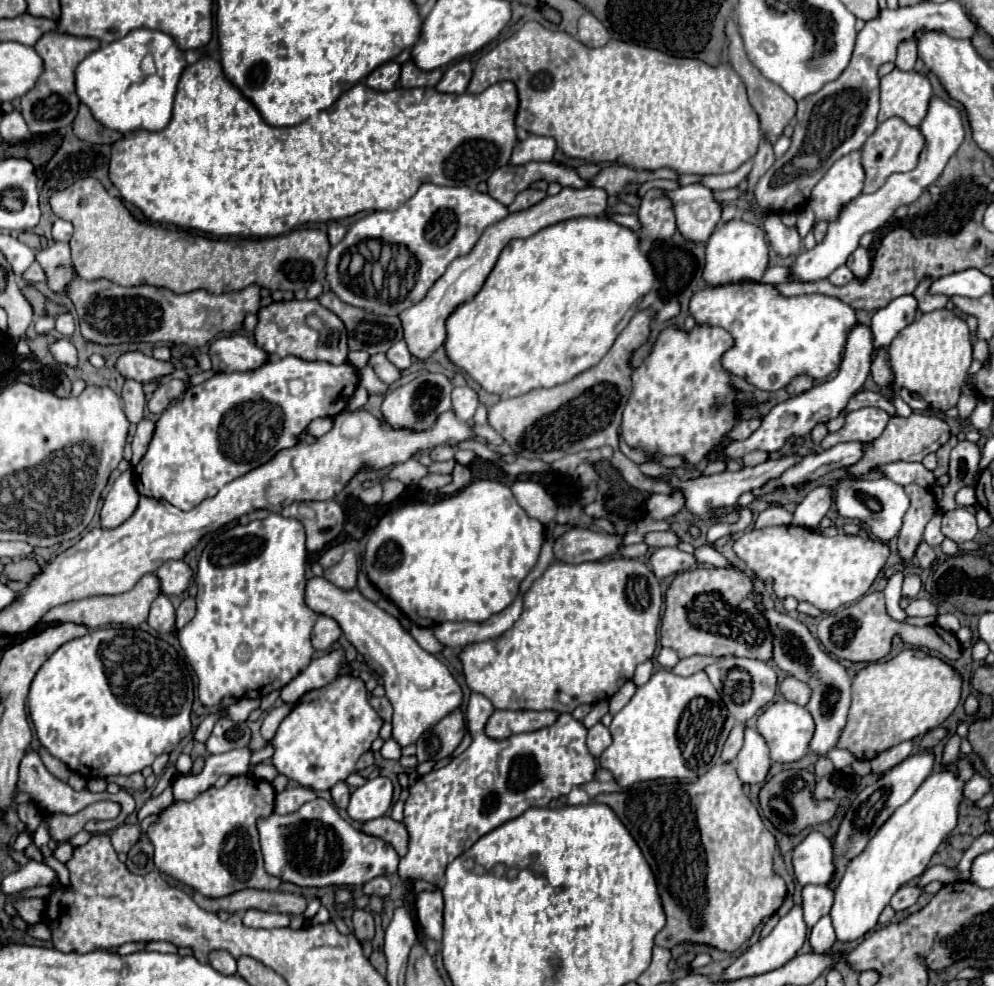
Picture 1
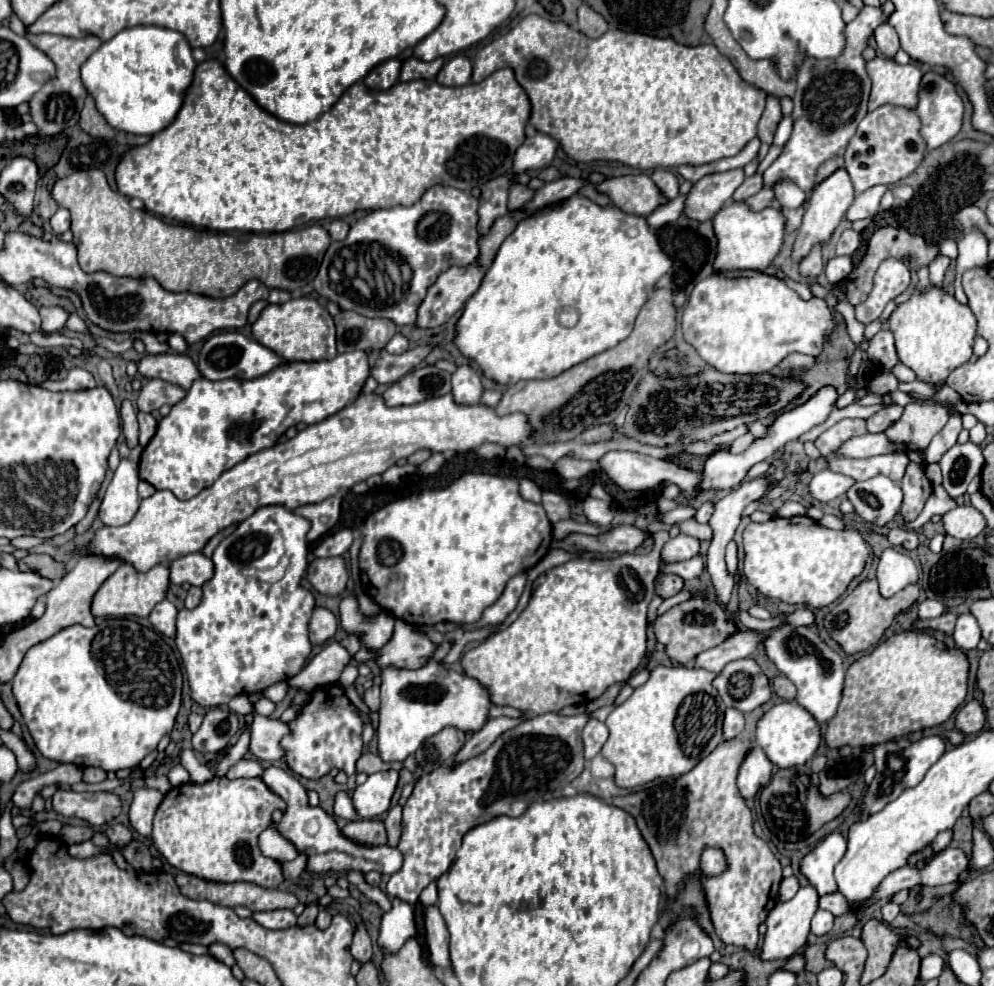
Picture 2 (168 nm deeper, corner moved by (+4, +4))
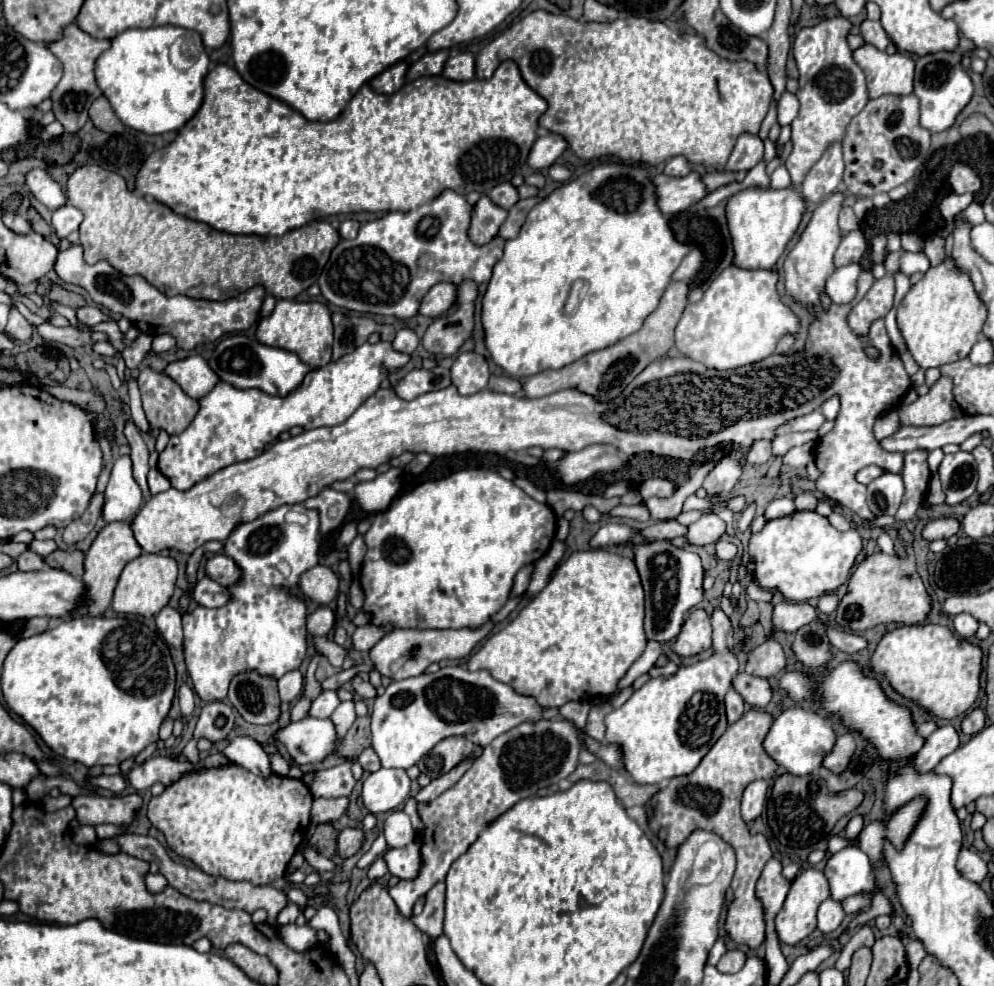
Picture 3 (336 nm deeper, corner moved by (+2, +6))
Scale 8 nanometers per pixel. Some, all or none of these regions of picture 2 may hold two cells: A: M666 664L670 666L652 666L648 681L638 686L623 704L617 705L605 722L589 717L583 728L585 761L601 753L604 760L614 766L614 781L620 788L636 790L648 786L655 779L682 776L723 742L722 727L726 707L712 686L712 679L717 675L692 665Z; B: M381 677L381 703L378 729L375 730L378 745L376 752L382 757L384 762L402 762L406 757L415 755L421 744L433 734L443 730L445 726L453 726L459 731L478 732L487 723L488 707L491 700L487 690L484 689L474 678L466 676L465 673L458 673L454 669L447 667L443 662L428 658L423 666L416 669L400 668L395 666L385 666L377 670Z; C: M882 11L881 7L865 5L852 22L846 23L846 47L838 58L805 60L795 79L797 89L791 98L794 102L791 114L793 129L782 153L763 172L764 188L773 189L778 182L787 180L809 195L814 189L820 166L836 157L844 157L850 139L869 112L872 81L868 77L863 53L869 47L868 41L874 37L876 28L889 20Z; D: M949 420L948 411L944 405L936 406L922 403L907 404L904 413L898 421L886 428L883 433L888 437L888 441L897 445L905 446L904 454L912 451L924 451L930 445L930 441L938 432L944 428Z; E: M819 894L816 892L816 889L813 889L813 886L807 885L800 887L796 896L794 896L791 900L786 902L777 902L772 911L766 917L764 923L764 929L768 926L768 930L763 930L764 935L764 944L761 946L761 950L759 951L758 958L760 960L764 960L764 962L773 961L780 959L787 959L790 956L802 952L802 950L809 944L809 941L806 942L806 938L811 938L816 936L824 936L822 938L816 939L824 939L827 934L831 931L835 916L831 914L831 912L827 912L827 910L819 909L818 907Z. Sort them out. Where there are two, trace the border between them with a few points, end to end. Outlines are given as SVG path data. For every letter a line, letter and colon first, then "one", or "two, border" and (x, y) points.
A: two, border (605, 722), (608, 735), (601, 747), (601, 752)
B: one
C: one
D: one
E: two, border (819, 909), (810, 920), (811, 935)

